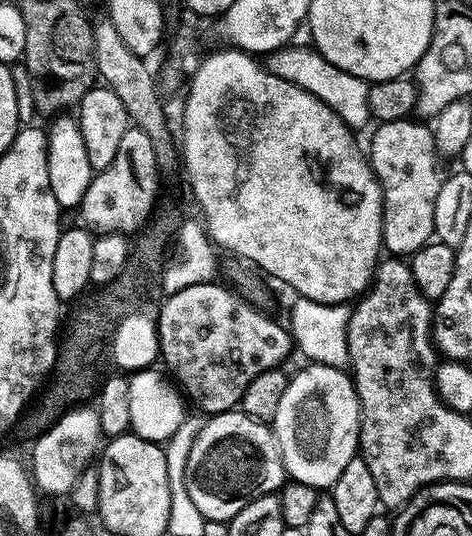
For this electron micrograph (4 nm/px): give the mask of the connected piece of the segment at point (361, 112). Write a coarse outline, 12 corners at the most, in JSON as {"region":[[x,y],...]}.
{"region":[[311,46],[267,56],[269,72],[316,94],[350,128],[371,118],[369,84]]}

